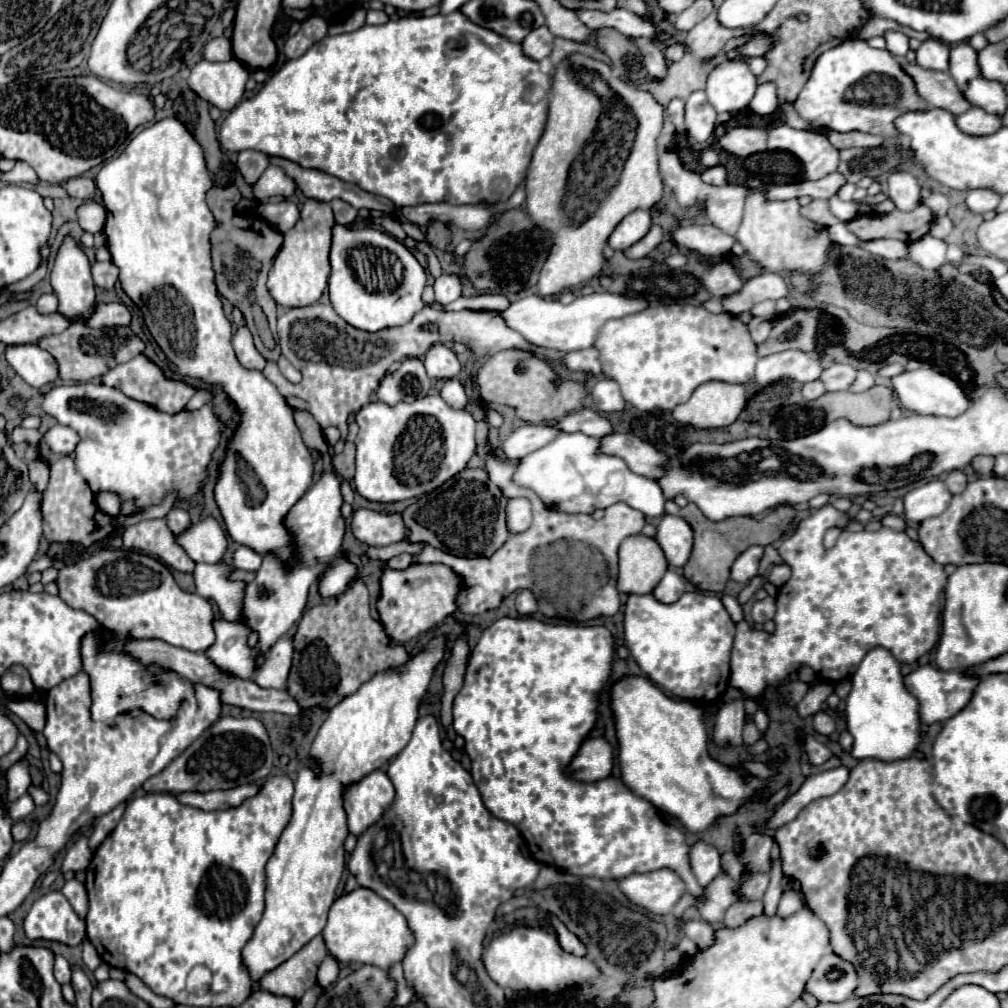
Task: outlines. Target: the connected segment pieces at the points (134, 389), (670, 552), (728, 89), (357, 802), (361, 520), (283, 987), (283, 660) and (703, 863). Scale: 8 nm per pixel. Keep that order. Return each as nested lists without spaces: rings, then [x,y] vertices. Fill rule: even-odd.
[[[137,355],[131,361],[113,367],[109,373],[105,373],[101,377],[101,383],[107,385],[107,387],[117,387],[123,395],[129,395],[129,399],[137,399],[139,403],[149,403],[157,411],[165,411],[169,415],[175,415],[175,413],[183,411],[187,401],[195,395],[193,387],[187,387],[181,381],[167,381],[163,377],[161,369],[155,363],[151,363],[145,355]]]
[[[663,515],[655,535],[671,567],[683,567],[693,549],[693,529],[679,515]]]
[[[731,59],[717,65],[707,77],[707,99],[717,113],[739,113],[753,99],[757,79],[745,59]]]
[[[375,769],[357,783],[343,789],[343,807],[347,813],[347,827],[353,835],[361,835],[373,825],[383,811],[393,803],[395,789],[385,771]]]
[[[357,509],[353,513],[351,531],[359,541],[375,547],[385,547],[407,537],[407,529],[399,513],[383,515],[369,509]]]
[[[317,935],[291,959],[287,959],[273,971],[267,971],[259,979],[259,987],[273,995],[297,1001],[303,997],[307,989],[315,985],[317,969],[325,957],[327,957],[327,947],[323,935]]]
[[[281,637],[271,653],[267,655],[267,663],[253,675],[253,681],[261,687],[275,687],[275,689],[289,689],[287,679],[291,671],[293,659],[293,637]]]
[[[703,841],[695,843],[691,847],[691,869],[701,883],[701,887],[707,887],[719,873],[721,873],[721,853]]]

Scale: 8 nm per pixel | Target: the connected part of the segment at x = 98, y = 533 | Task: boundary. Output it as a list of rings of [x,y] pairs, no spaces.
[[[65,455],[59,461],[51,463],[49,467],[51,467],[51,479],[49,479],[49,487],[45,489],[45,495],[43,495],[45,539],[61,541],[61,543],[73,541],[73,543],[81,543],[85,547],[89,547],[91,543],[97,543],[97,541],[107,541],[107,537],[111,537],[117,531],[117,523],[111,521],[111,515],[103,513],[95,505],[91,487],[85,483],[85,479],[81,479],[81,475],[77,475],[73,455]]]

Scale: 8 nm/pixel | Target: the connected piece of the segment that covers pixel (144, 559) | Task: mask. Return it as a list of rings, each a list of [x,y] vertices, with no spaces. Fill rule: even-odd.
[[[103,549],[97,555],[91,555],[71,567],[61,569],[57,587],[59,587],[59,597],[67,605],[71,605],[73,609],[87,611],[101,625],[117,633],[129,633],[135,639],[161,639],[167,641],[169,645],[183,647],[187,651],[207,651],[215,643],[215,629],[213,629],[215,611],[211,603],[201,595],[181,591],[167,565],[139,551]]]

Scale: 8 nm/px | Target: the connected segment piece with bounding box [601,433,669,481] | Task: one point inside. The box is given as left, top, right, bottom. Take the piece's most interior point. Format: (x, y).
(642, 458)

